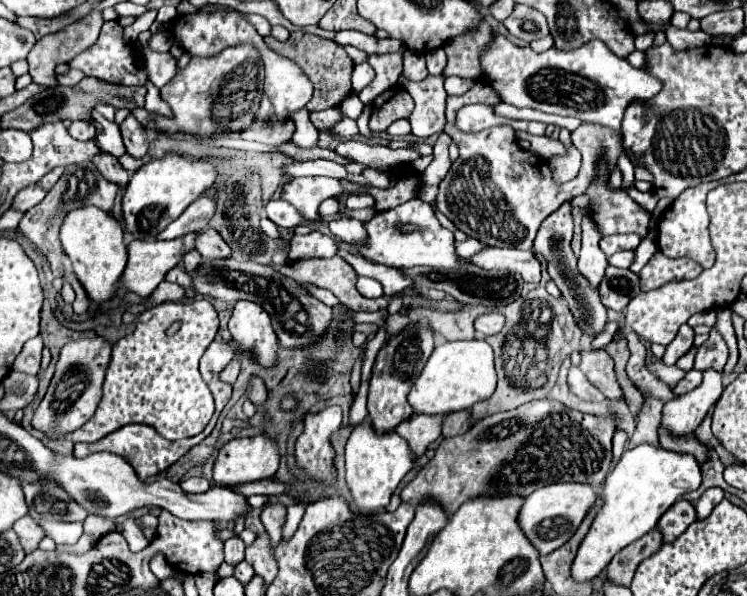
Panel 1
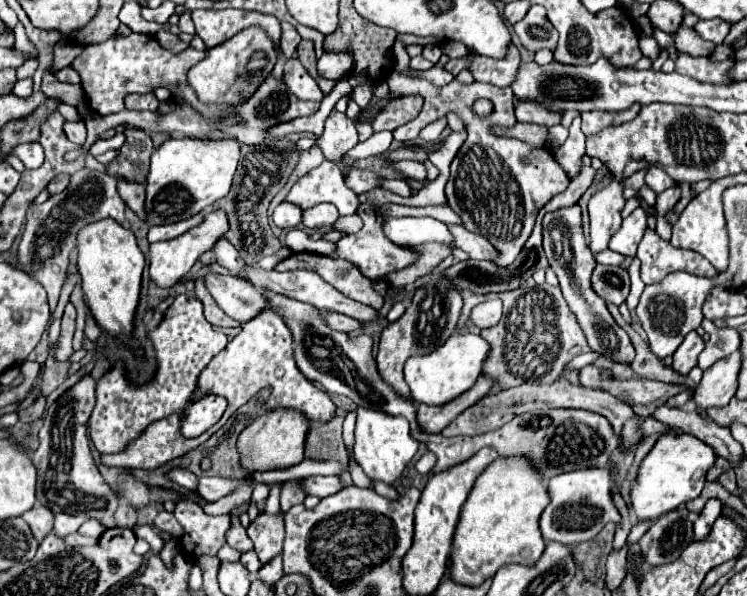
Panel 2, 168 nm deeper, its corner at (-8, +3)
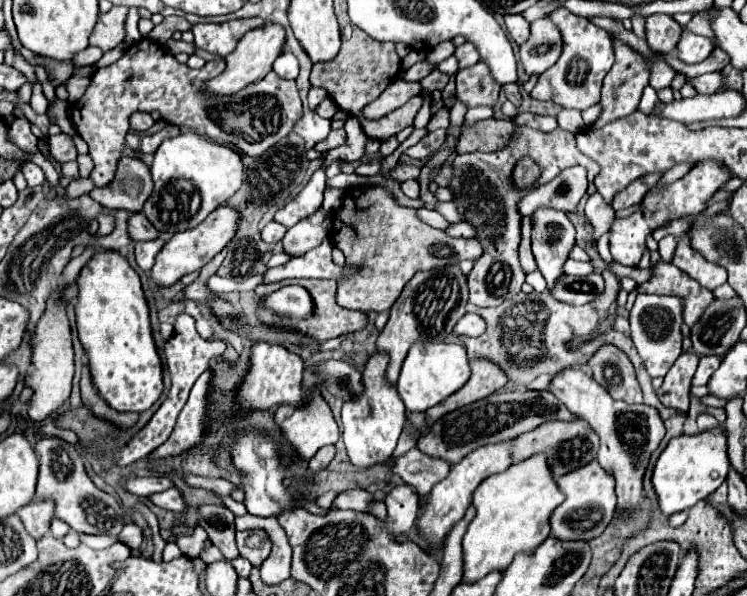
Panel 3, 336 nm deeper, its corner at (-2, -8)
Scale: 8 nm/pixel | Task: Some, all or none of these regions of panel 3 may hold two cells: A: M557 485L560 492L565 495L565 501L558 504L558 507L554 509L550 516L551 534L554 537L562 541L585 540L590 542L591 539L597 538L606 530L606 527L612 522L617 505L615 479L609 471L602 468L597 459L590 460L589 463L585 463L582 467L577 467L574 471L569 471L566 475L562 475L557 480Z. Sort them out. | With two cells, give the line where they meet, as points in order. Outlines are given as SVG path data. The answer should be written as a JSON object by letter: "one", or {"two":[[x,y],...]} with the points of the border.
{"A":"one"}

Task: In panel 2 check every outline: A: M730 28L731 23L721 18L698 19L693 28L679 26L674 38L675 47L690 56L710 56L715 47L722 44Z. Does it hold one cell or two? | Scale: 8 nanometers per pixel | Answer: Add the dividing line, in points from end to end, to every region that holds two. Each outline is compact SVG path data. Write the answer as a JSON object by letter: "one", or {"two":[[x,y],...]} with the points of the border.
{"A":{"two":[[693,28],[702,38],[716,45]]}}

